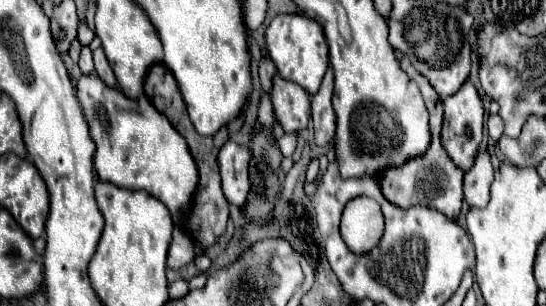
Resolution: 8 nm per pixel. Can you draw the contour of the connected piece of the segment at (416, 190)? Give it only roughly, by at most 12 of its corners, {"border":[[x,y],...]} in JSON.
{"border":[[417,81],[431,113],[427,153],[379,175],[383,195],[399,205],[435,207],[457,219],[463,175],[441,147],[443,105],[431,83]]}

